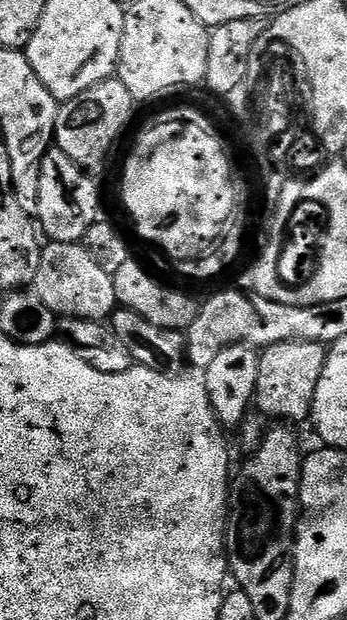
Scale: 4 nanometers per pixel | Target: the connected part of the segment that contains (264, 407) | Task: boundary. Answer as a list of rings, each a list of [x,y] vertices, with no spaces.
[[[292,340],[291,342],[281,342],[280,344],[272,344],[271,346],[265,347],[261,351],[260,357],[258,359],[258,375],[256,376],[256,392],[254,393],[253,405],[256,407],[257,413],[259,415],[265,416],[267,419],[278,418],[274,420],[281,420],[286,424],[295,424],[294,422],[302,422],[311,417],[312,411],[314,409],[314,397],[316,396],[316,384],[320,380],[322,375],[322,369],[326,363],[326,355],[328,353],[327,347],[320,342],[301,342],[300,340]]]

